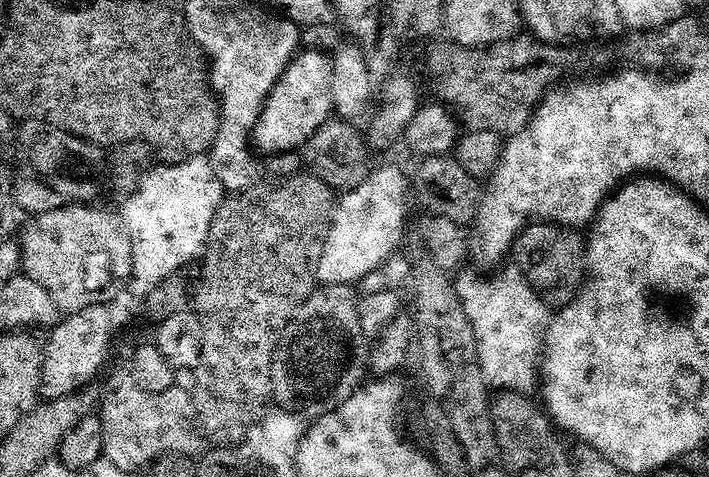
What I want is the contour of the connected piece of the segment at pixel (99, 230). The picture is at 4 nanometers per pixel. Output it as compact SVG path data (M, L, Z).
M91 203L67 204L54 210L37 212L29 215L25 224L23 221L18 232L19 267L23 275L40 283L64 314L77 312L91 304L104 304L107 296L132 274L132 236L125 228L123 219L117 213L115 216L104 208L92 207L96 206Z

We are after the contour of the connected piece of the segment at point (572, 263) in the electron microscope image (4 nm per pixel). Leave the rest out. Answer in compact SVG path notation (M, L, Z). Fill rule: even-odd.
M529 222L514 238L510 249L510 260L526 282L549 309L559 310L567 306L584 280L586 267L586 240L575 228L564 224Z

